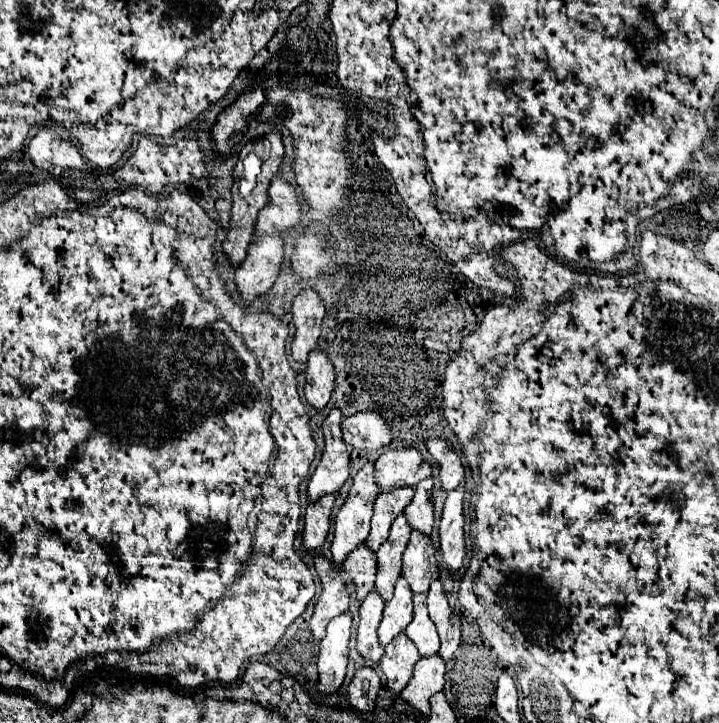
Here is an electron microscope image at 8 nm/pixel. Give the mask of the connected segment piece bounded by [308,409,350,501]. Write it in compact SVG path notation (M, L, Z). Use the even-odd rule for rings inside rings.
M332 409L330 415L324 419L322 431L324 431L326 447L322 461L308 483L310 501L316 501L326 493L336 493L348 479L350 451L348 445L342 441L342 419L344 415L340 409Z

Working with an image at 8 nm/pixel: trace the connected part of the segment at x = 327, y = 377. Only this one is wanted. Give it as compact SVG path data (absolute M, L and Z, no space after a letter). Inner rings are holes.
M314 349L306 361L306 387L304 395L308 403L316 409L322 409L334 391L334 367L330 357L322 349Z

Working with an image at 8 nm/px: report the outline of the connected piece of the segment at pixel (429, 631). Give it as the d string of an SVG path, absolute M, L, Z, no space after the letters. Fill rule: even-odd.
M426 593L414 595L414 619L404 629L404 633L414 641L414 645L418 647L422 657L438 653L440 641L438 641L438 633L434 629L434 623L430 621L428 609L426 609Z

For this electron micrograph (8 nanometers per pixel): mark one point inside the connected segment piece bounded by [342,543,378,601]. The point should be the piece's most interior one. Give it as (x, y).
(361, 565)

